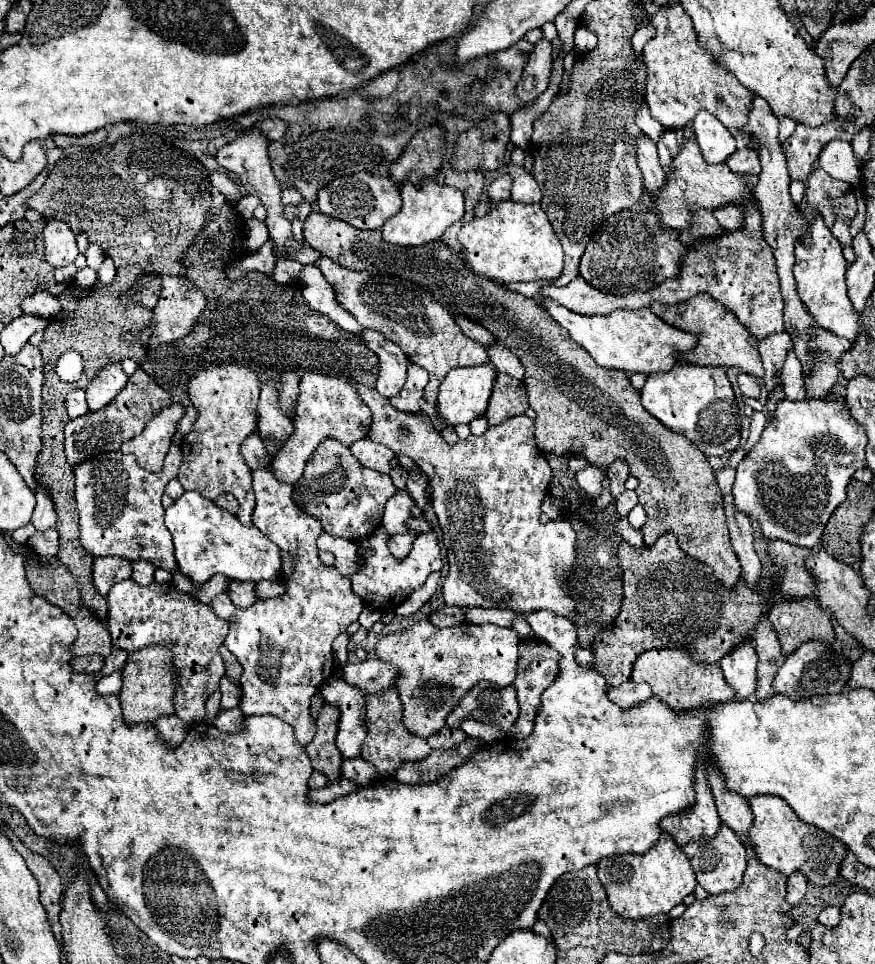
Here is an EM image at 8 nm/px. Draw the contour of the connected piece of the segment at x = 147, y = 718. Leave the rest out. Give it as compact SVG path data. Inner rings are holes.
M154 646L154 648L144 648L140 652L134 652L128 656L128 662L122 670L122 690L120 690L120 704L122 704L122 714L128 724L138 724L138 722L150 722L174 714L174 688L172 688L172 656L168 656L168 650Z

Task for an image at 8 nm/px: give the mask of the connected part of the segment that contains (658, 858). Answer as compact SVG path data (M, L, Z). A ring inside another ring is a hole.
M662 832L658 844L646 854L622 854L598 862L598 878L608 894L612 910L624 918L650 918L660 912L670 912L676 904L696 888L694 870L686 854L676 846L668 832Z

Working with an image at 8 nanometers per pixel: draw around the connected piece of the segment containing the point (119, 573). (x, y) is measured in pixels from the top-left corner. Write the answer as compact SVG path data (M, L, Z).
M100 556L94 560L94 586L102 596L108 594L110 586L116 582L122 582L126 578L132 578L132 560L120 558L120 556Z

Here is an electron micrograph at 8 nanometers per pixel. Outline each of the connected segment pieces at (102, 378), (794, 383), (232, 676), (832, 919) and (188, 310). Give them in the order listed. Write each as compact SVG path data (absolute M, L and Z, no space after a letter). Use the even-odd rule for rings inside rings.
M120 364L106 366L86 388L86 400L88 400L90 412L98 412L100 408L108 406L126 386L126 380L128 376L122 372Z
M790 348L788 358L786 358L786 362L784 362L784 368L782 368L782 376L780 376L780 380L782 380L782 392L784 392L786 400L794 400L794 402L806 402L806 400L808 400L808 398L806 398L806 384L804 384L804 378L802 378L800 360L798 360L796 354L792 352L792 348Z
M221 645L219 647L219 652L222 656L222 660L224 660L224 664L226 664L226 678L228 678L230 682L238 684L240 674L242 674L242 666L240 666L240 664L238 664L238 660L228 652L228 648L226 648L226 646Z
M828 906L828 908L824 908L824 910L820 912L820 916L818 916L818 922L824 924L824 926L828 926L828 928L836 926L836 924L840 922L840 908L838 908L838 906Z
M164 275L162 276L162 296L160 296L156 308L152 310L152 320L150 320L148 328L144 332L138 332L138 338L134 338L134 340L140 340L140 344L146 348L146 352L154 352L162 344L172 344L172 342L188 336L188 332L192 332L192 328L198 324L198 318L204 312L204 306L206 306L206 298L204 298L203 292L194 286L188 278Z

